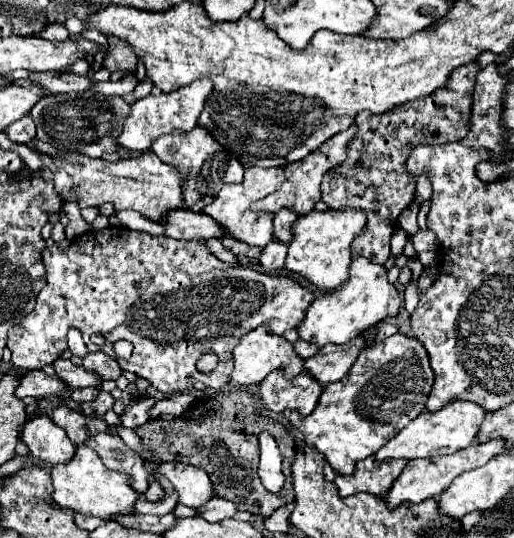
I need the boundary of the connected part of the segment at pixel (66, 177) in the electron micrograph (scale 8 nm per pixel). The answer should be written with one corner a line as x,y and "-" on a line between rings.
151,150
141,156
109,162
103,158
87,158
77,152
57,152
59,170
53,174
55,190
63,200
69,198
71,188
75,188
79,206
95,206
99,208
105,202
115,204
115,212
119,210
135,210
149,220
163,222
163,216
175,208
185,208
183,204
183,176
179,176
179,168
171,168
163,164

